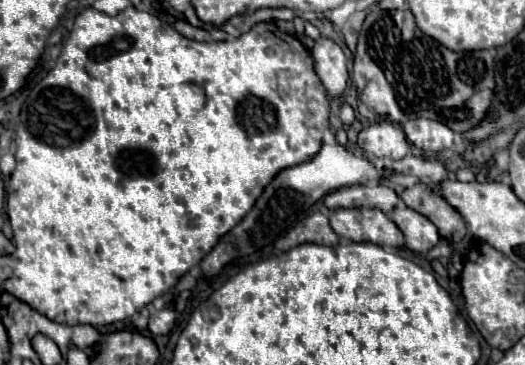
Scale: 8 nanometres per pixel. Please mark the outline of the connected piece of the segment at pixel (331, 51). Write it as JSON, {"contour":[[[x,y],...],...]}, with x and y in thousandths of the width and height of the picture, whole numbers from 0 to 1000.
{"contour":[[[606,104],[590,148],[598,159],[598,192],[621,241],[625,274],[648,268],[663,230],[663,159],[651,132],[629,104]]]}

